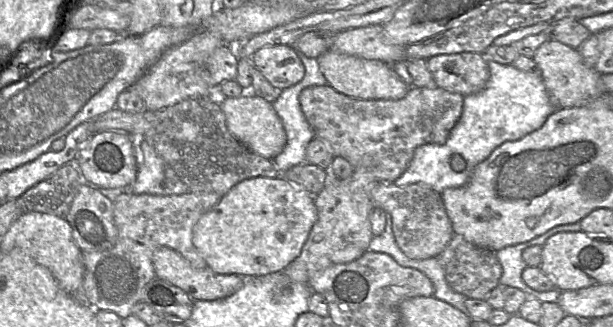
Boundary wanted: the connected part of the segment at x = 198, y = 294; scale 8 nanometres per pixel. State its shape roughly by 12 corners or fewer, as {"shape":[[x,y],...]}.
{"shape":[[177,251],[153,252],[157,278],[193,301],[229,297],[246,277],[195,269]]}

